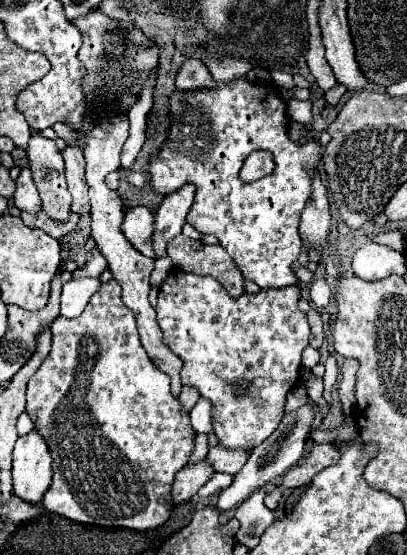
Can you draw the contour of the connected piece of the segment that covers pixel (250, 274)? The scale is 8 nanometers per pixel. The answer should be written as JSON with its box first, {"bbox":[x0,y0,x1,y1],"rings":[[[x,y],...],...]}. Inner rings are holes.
{"bbox":[147,77,331,289],"rings":[[[235,77],[233,81],[223,83],[223,85],[217,85],[217,87],[213,87],[213,89],[195,89],[195,91],[175,91],[175,93],[171,93],[171,95],[169,95],[169,123],[171,123],[171,125],[169,125],[167,139],[165,139],[163,147],[157,151],[155,157],[149,159],[147,171],[149,171],[149,177],[151,177],[151,191],[153,191],[157,197],[165,199],[165,197],[177,193],[185,183],[195,185],[195,199],[193,199],[193,205],[191,205],[191,209],[189,209],[189,213],[187,213],[187,223],[191,223],[199,233],[211,233],[211,235],[215,235],[215,237],[219,239],[219,243],[225,247],[225,251],[235,259],[235,263],[239,265],[239,269],[241,269],[241,273],[243,273],[243,277],[245,277],[247,281],[257,283],[261,289],[281,289],[281,287],[287,287],[287,285],[295,285],[295,283],[297,283],[297,277],[293,275],[293,265],[297,263],[297,259],[299,259],[299,255],[301,255],[301,249],[303,249],[301,239],[299,239],[299,231],[297,231],[297,229],[299,229],[299,219],[301,219],[301,213],[303,213],[305,205],[307,205],[309,199],[311,199],[311,193],[313,193],[313,175],[319,173],[319,167],[321,167],[321,165],[319,165],[319,161],[321,161],[321,145],[325,146],[331,141],[330,135],[325,131],[324,133],[315,133],[311,127],[301,125],[301,123],[297,123],[297,121],[291,121],[291,125],[289,125],[287,103],[283,101],[279,89],[277,89],[273,83],[249,81],[247,77]],[[307,137],[317,139],[321,145],[315,143],[315,141],[309,141],[309,143],[303,143],[303,145],[301,145],[301,143],[293,143],[293,141],[301,141],[301,139],[307,139]],[[257,149],[267,149],[267,151],[273,153],[273,157],[275,157],[275,169],[273,169],[271,175],[267,175],[267,177],[263,177],[263,179],[259,179],[259,181],[243,183],[243,181],[239,179],[239,169],[241,169],[245,157],[247,157],[251,151],[257,151]]]}

